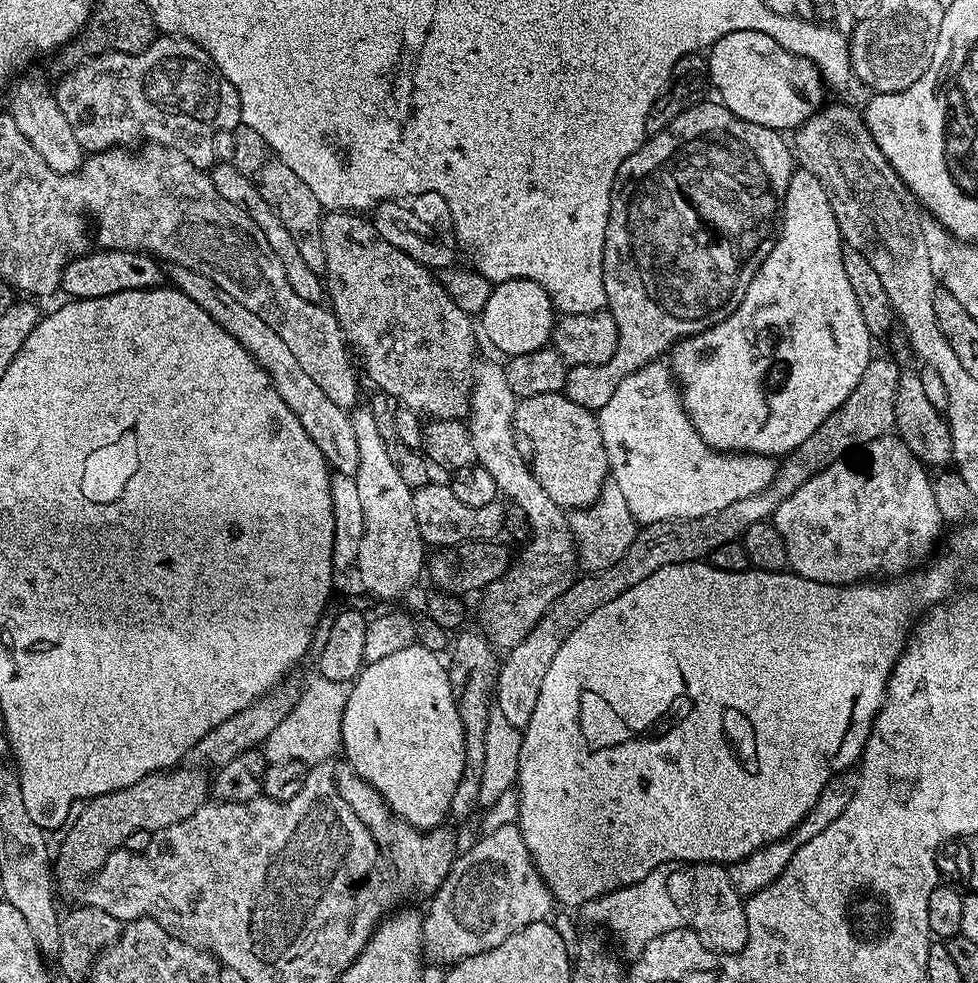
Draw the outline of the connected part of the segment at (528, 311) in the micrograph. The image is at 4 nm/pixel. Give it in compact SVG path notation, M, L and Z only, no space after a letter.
M512 279L499 281L493 287L480 319L481 331L484 330L491 344L511 358L543 348L551 341L556 311L549 295L536 280Z

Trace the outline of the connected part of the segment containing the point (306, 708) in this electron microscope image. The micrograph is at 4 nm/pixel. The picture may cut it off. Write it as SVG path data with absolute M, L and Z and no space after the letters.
M319 674L313 675L313 677L309 684L305 683L301 687L300 697L294 710L290 710L290 714L286 714L286 718L282 718L280 725L271 732L270 738L264 740L262 751L269 765L300 762L307 766L315 766L322 763L323 760L333 759L341 751L342 714L346 710L349 685L342 682L330 682L330 678Z

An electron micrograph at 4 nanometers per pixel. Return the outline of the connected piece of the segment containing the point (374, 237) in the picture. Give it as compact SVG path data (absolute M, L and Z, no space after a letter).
M335 210L325 211L322 222L322 246L326 249L326 270L322 273L326 281L326 300L330 305L332 313L338 318L340 328L345 337L354 347L360 351L360 360L364 363L364 368L368 371L368 376L377 384L379 391L383 395L392 397L397 405L410 409L424 418L433 420L464 420L469 415L472 406L472 378L474 369L478 363L476 357L476 334L477 329L472 329L473 317L450 298L450 294L440 283L439 279L423 264L419 264L414 258L407 256L402 250L396 249L378 234L378 230L372 224L371 219L355 212L338 212Z

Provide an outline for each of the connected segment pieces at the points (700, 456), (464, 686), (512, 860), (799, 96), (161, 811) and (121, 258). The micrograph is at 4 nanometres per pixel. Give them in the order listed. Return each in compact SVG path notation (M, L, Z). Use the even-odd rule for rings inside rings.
M660 366L640 368L634 374L622 378L622 382L618 382L618 390L614 390L610 402L606 402L606 406L598 409L598 419L600 421L600 429L602 430L602 442L606 446L611 483L616 484L618 490L622 490L622 495L626 498L626 506L630 506L630 514L636 520L637 525L643 526L653 524L654 522L662 522L663 520L702 518L706 514L714 514L714 510L723 510L726 506L730 506L730 502L739 502L741 498L750 498L754 494L766 490L770 486L770 482L774 482L774 478L776 477L778 467L777 457L756 456L753 452L719 452L717 448L710 447L698 434L698 430L694 430L690 418L684 412L684 401L680 399L678 385L673 377L671 367L656 367Z
M461 631L451 641L452 657L446 660L450 686L458 706L458 718L462 718L462 730L466 742L466 766L462 778L458 778L458 790L454 790L454 798L450 798L448 811L448 816L456 820L464 820L472 811L477 811L480 802L478 790L482 790L482 765L486 759L488 709L494 700L494 660L492 664L494 645L483 631L468 631Z
M519 823L500 824L493 832L488 832L477 844L457 855L451 870L446 874L442 886L433 892L427 901L428 912L423 913L424 925L422 938L424 939L423 955L429 961L440 966L451 966L460 960L470 958L474 954L482 954L486 950L494 950L494 946L502 946L510 934L518 934L531 924L547 921L554 909L552 892L546 886L542 874L532 861L530 850L526 850L526 842L520 833Z
M734 30L712 43L712 47L707 49L706 59L708 79L714 92L720 95L717 96L719 103L746 122L777 130L795 130L822 107L822 77L816 65L811 60L790 54L790 50L778 46L778 42L770 38L770 34L762 34L758 30Z
M188 766L151 772L133 786L92 797L63 833L60 850L52 862L55 879L66 882L72 877L85 881L105 864L110 854L123 847L126 838L136 830L150 830L155 834L190 818L194 810L210 800L209 777L200 772L203 771Z
M102 248L89 250L86 255L79 256L66 266L60 279L60 286L65 297L74 300L102 298L110 294L118 294L122 290L146 290L158 288L165 283L166 272L157 257L130 248Z

